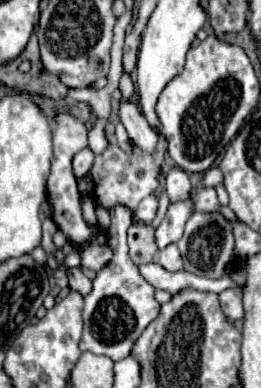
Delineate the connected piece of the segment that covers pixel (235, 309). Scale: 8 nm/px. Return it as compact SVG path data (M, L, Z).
M230 288L220 292L220 306L228 320L242 320L244 318L244 306L242 306L242 290Z

